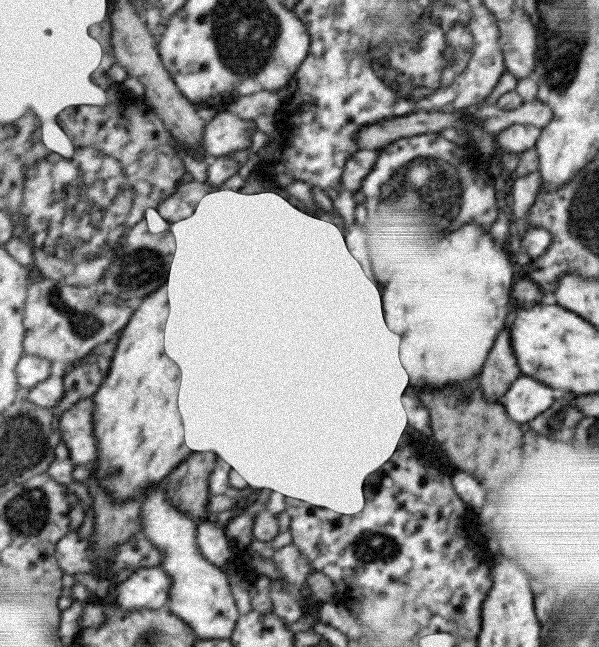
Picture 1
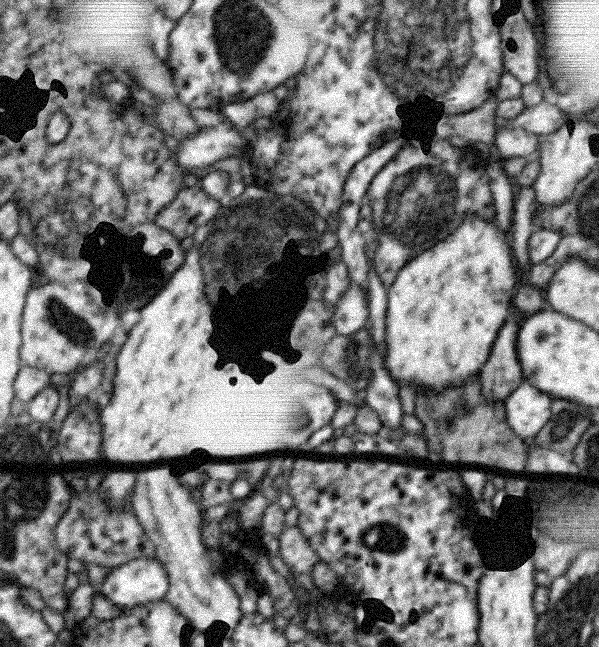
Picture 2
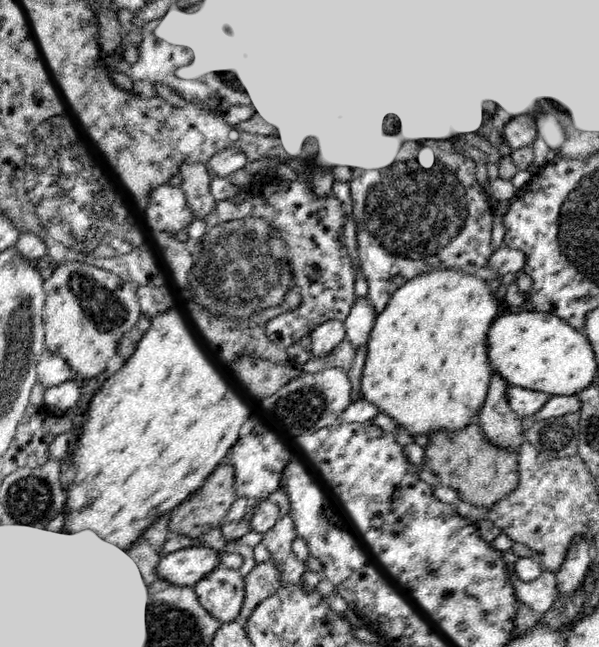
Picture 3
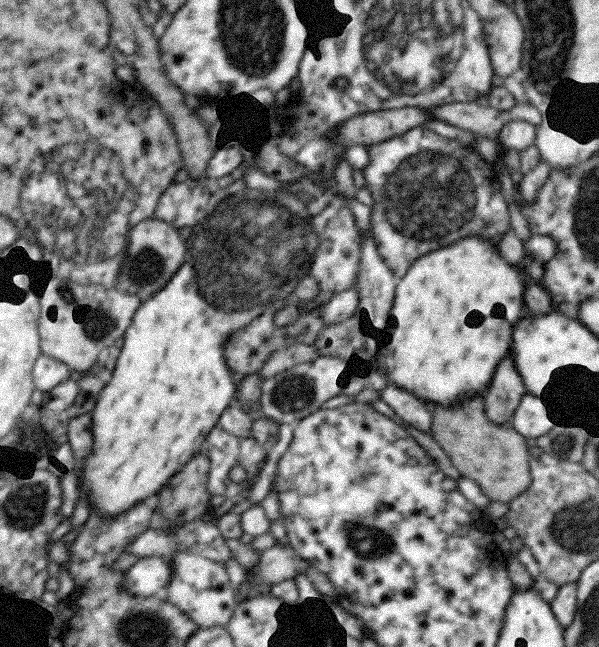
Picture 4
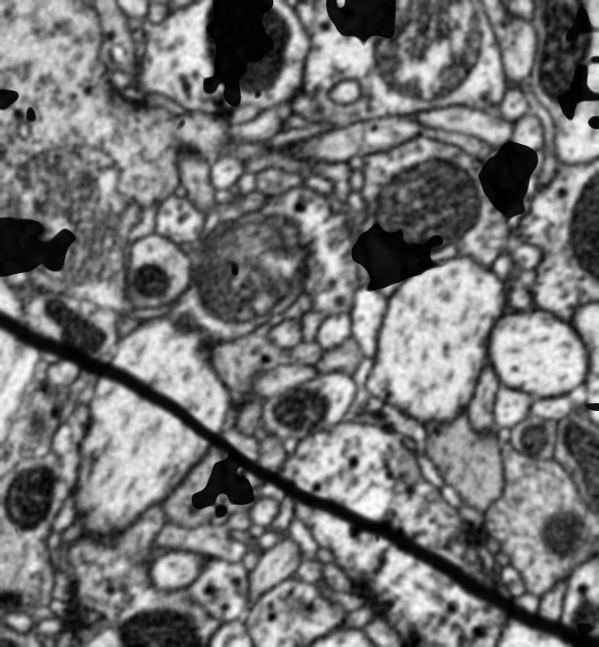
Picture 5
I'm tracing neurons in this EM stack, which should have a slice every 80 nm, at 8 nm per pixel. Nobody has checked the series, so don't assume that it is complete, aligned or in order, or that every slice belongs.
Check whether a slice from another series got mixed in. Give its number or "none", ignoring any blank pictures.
none

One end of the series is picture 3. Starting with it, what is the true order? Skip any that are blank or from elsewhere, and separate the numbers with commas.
3, 5, 4, 1, 2

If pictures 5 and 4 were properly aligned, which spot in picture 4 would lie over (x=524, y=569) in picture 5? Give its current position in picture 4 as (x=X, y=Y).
(x=543, y=556)

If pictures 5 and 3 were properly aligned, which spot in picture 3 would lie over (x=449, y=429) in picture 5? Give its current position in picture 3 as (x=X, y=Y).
(x=455, y=428)

